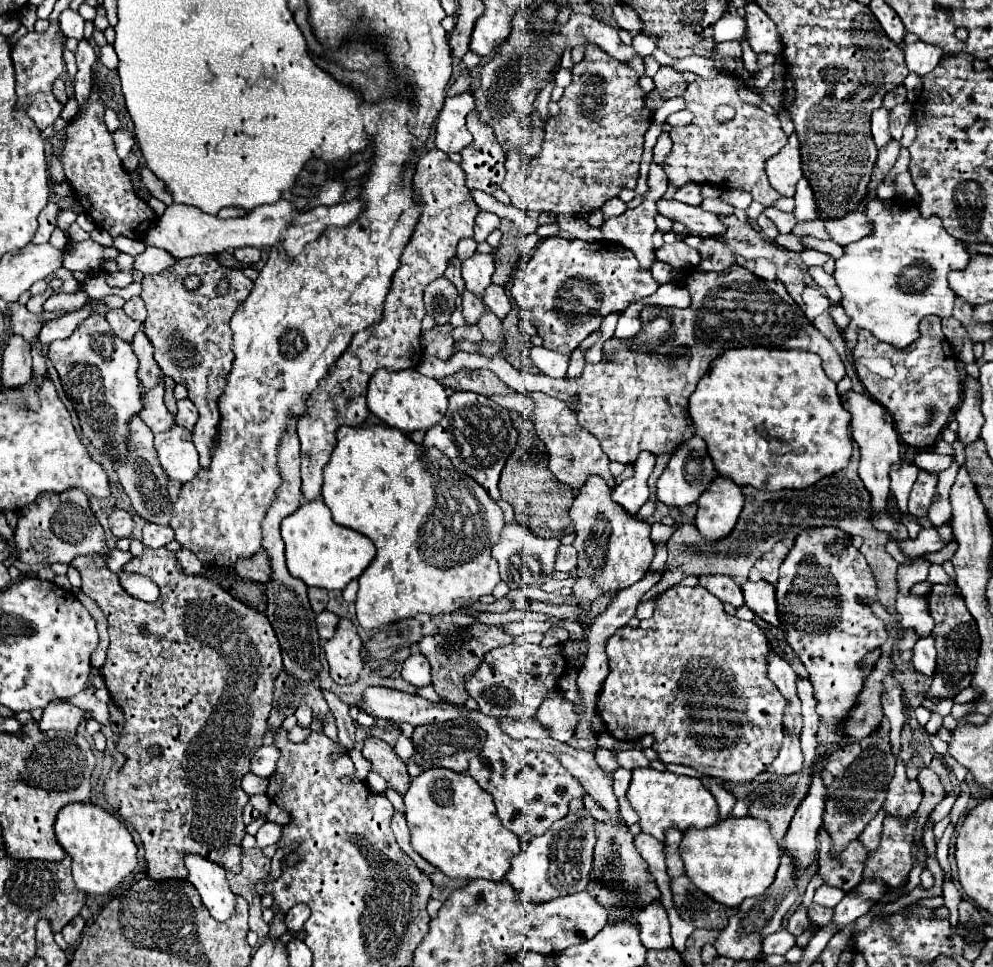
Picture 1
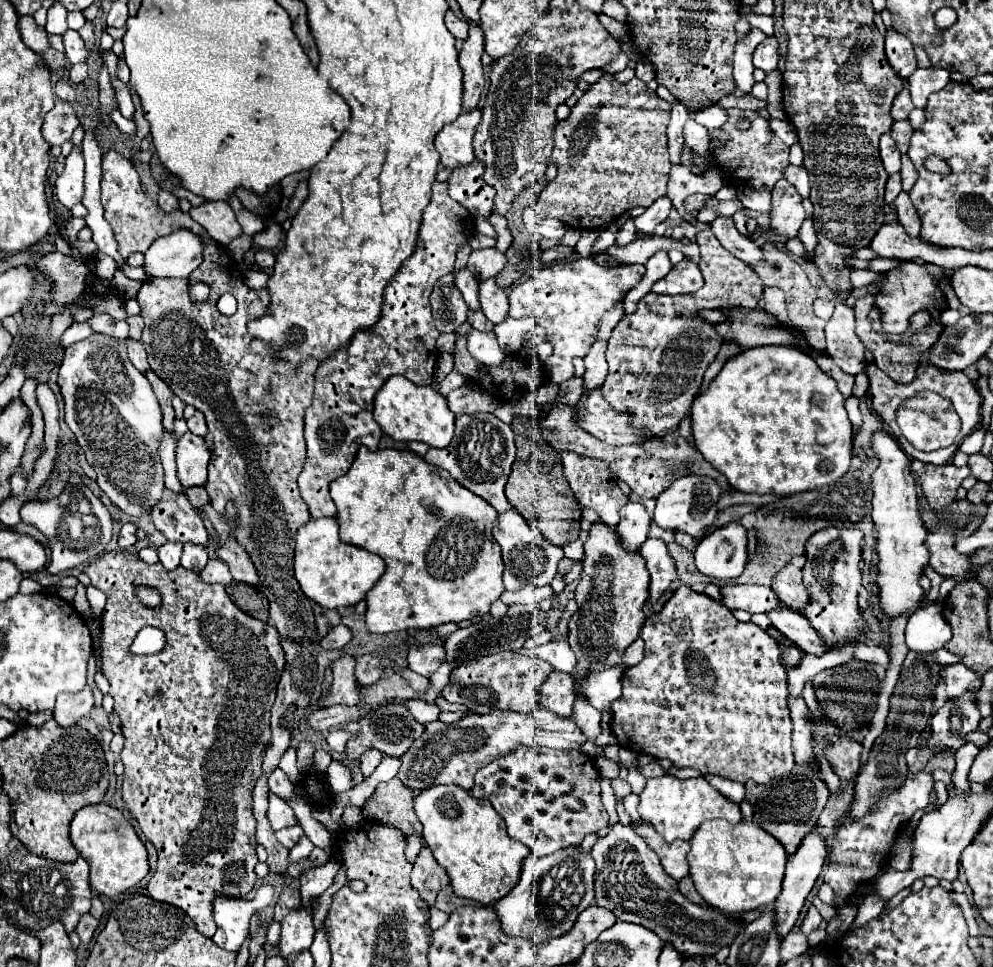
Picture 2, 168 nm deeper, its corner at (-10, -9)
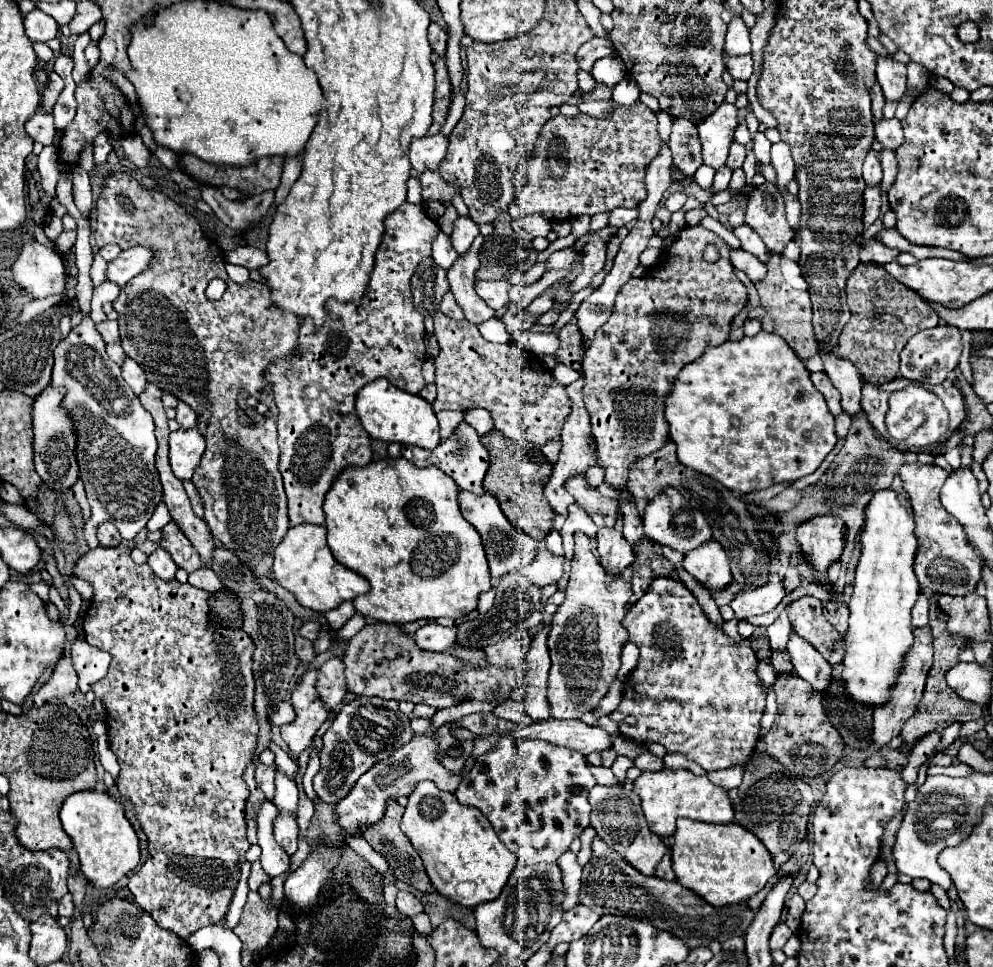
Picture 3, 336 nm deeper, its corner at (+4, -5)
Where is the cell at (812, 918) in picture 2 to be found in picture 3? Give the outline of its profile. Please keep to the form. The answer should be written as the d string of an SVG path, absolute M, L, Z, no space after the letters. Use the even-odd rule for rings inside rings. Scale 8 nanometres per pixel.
M793 894L793 896L791 896L789 906L787 906L787 912L789 912L789 916L793 916L793 918L801 918L801 914L805 912L805 902L803 902L803 898L801 898L799 894Z

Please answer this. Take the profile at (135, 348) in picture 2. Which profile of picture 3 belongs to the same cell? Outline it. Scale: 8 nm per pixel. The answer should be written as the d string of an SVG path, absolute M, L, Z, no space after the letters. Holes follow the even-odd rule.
M125 358L121 370L123 370L125 382L133 388L133 392L141 394L143 388L145 388L145 384L147 384L147 378L145 378L145 372L139 368L139 364L135 360L131 360L131 358Z

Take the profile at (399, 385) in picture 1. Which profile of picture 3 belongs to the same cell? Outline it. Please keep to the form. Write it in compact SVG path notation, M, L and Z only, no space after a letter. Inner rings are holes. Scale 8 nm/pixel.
M377 378L371 384L365 384L365 388L357 392L355 410L363 428L371 438L377 438L383 442L413 444L425 450L433 450L441 442L439 424L431 404L423 400L419 394L409 394L405 390L399 390L397 386L389 384L385 378Z

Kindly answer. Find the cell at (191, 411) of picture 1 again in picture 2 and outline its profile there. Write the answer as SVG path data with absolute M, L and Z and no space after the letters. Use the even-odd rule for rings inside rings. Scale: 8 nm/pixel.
M197 410L189 420L187 420L187 426L189 426L189 430L193 432L193 434L197 434L197 436L205 436L207 434L207 424L205 424L205 416Z

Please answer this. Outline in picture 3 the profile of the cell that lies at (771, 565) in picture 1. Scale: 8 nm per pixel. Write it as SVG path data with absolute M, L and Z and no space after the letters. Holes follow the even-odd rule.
M803 596L789 602L787 614L793 630L805 640L809 640L813 648L819 650L829 664L837 664L843 660L845 648L843 644L839 644L839 634L827 622L823 614L823 606L817 598Z

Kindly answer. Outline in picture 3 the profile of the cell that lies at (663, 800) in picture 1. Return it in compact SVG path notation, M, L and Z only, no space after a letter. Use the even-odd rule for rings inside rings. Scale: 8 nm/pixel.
M667 768L659 772L641 772L641 776L635 780L633 792L641 798L641 808L651 832L661 838L673 836L675 820L681 816L713 824L733 822L733 806L727 798L727 792L709 782L707 776L695 776L687 770L667 770Z

